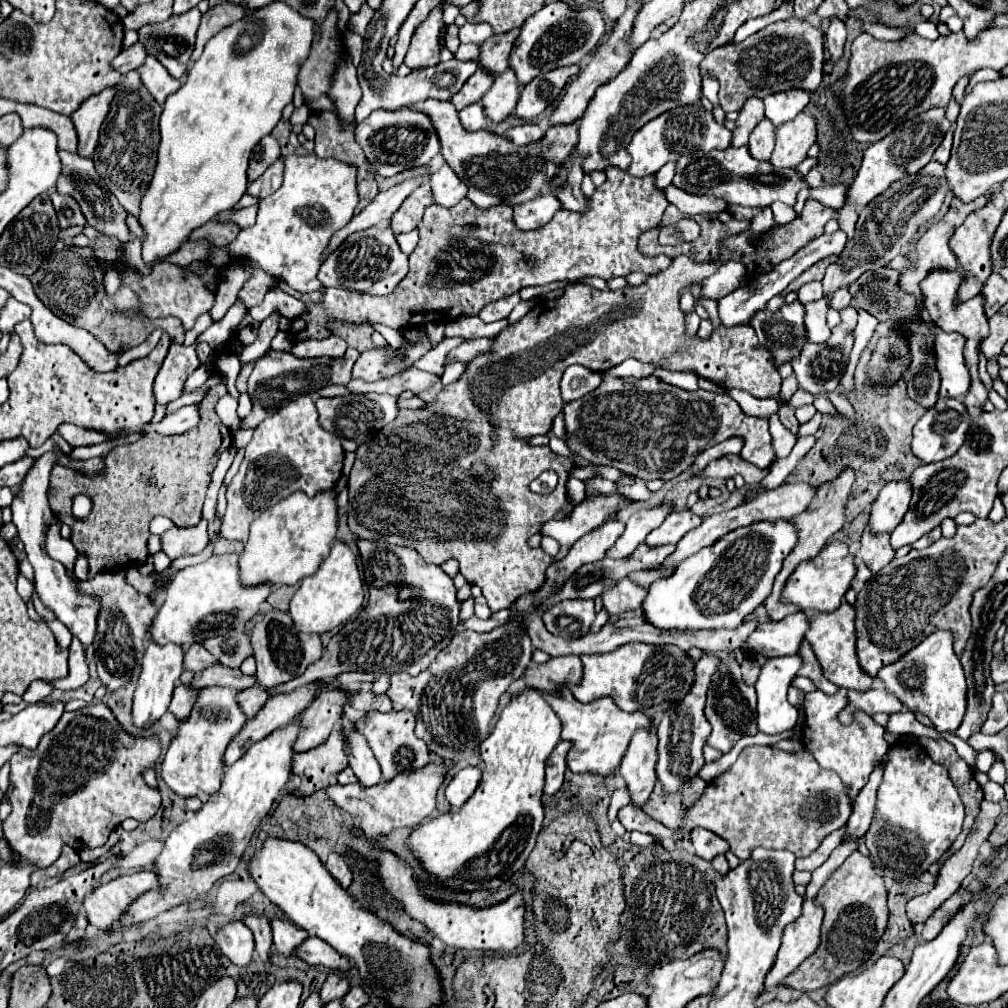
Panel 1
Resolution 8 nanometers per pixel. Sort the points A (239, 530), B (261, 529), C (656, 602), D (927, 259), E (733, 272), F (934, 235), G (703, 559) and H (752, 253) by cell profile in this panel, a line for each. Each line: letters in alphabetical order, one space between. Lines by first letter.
A
B
C G
D F
E
H

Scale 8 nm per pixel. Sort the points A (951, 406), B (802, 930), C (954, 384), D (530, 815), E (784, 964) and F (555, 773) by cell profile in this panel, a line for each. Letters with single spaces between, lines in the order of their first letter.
A
B E
C
D
F

